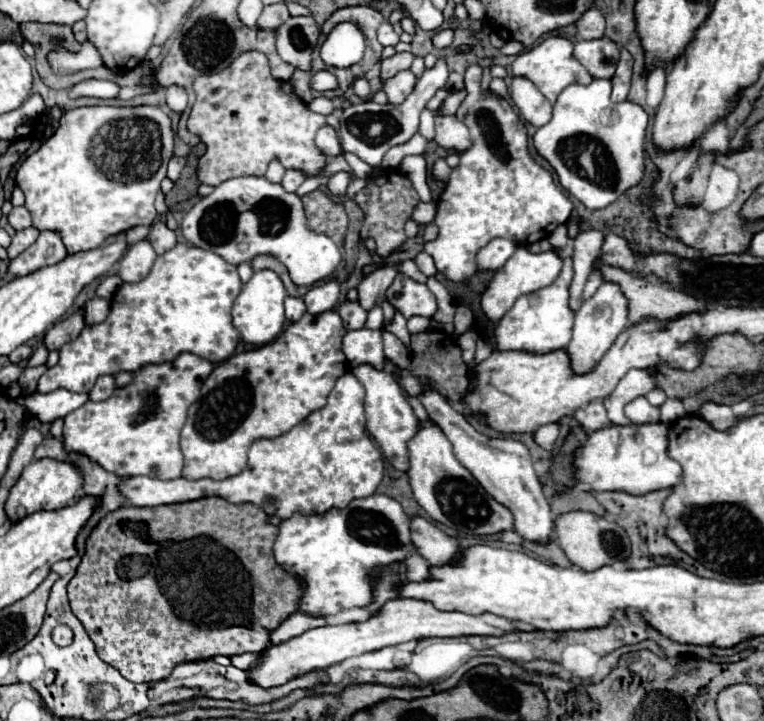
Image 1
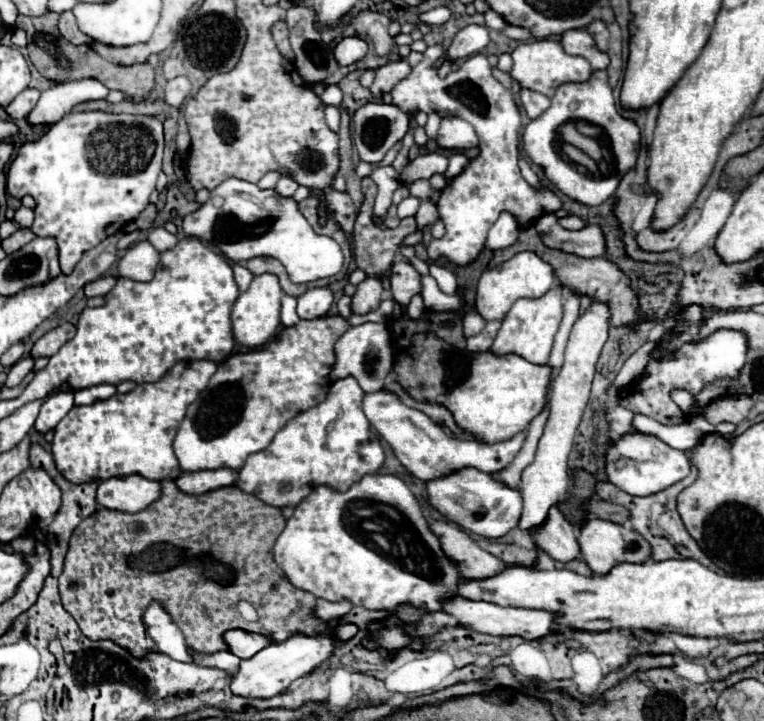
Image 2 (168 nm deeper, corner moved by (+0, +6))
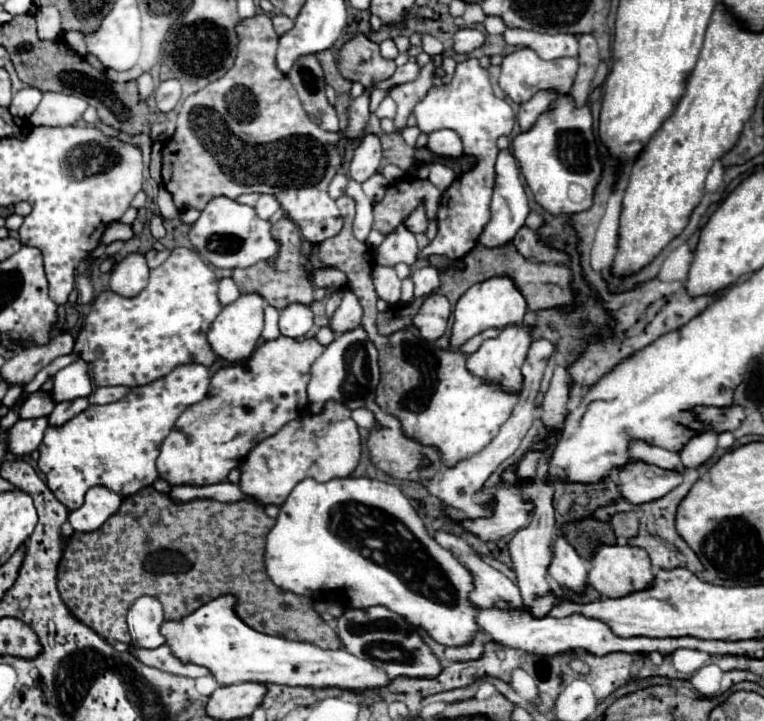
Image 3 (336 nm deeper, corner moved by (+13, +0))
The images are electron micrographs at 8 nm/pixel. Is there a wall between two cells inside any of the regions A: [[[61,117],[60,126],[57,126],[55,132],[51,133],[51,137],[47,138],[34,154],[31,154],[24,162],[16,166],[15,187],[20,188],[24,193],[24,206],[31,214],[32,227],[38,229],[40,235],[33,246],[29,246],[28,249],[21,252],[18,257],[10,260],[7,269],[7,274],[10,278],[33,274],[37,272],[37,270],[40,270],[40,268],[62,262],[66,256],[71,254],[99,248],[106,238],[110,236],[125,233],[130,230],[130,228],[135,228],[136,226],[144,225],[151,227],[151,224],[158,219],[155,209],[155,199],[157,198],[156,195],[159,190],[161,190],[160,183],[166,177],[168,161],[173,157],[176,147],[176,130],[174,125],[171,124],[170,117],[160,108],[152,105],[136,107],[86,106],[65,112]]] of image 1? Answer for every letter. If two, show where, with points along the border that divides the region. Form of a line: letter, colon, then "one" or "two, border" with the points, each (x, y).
A: two, border (40, 231), (44, 229), (56, 231), (60, 235), (61, 242), (68, 255)

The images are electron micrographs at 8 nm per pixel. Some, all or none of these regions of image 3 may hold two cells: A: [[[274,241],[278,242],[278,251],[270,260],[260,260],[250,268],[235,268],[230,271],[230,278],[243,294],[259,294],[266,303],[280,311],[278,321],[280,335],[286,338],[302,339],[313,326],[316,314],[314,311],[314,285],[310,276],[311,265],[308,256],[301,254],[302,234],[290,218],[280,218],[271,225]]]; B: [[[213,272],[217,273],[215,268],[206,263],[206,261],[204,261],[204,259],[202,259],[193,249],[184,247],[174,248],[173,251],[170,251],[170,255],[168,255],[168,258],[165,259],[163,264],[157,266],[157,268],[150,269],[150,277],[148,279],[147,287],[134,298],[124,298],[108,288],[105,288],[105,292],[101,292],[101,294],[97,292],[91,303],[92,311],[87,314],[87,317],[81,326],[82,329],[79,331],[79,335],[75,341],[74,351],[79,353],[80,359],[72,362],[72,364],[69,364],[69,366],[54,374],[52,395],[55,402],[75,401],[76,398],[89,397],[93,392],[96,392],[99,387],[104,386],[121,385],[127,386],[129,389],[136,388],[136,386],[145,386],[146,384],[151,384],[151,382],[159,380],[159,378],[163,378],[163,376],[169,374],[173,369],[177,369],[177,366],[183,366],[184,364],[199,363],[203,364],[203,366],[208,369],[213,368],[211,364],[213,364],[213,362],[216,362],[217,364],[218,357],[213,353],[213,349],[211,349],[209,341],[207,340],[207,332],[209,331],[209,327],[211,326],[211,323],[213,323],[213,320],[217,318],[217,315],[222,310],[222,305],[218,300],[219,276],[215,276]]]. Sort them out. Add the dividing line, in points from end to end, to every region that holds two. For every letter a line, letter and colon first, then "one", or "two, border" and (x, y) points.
A: two, border (312, 307), (295, 302), (289, 303), (279, 310)
B: two, border (80, 359), (82, 358), (92, 365), (91, 373), (99, 386)

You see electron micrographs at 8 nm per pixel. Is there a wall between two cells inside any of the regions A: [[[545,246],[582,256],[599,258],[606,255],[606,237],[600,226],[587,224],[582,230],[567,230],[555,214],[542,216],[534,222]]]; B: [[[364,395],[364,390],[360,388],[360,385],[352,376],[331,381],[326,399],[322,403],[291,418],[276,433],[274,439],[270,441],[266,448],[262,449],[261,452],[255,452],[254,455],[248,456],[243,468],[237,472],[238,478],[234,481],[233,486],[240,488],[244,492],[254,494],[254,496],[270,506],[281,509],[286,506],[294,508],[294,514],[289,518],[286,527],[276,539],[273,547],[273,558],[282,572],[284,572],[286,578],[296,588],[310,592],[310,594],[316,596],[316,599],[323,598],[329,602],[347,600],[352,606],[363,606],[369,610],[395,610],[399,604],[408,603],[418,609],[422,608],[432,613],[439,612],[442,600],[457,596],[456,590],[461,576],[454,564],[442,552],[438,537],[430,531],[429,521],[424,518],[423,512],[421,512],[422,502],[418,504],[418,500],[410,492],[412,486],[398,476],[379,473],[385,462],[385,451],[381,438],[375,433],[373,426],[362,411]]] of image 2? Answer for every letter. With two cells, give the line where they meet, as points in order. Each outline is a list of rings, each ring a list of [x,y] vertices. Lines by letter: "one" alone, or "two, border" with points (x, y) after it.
A: one
B: two, border (378, 473), (364, 475), (346, 491), (338, 491), (329, 486), (317, 485), (294, 508)

